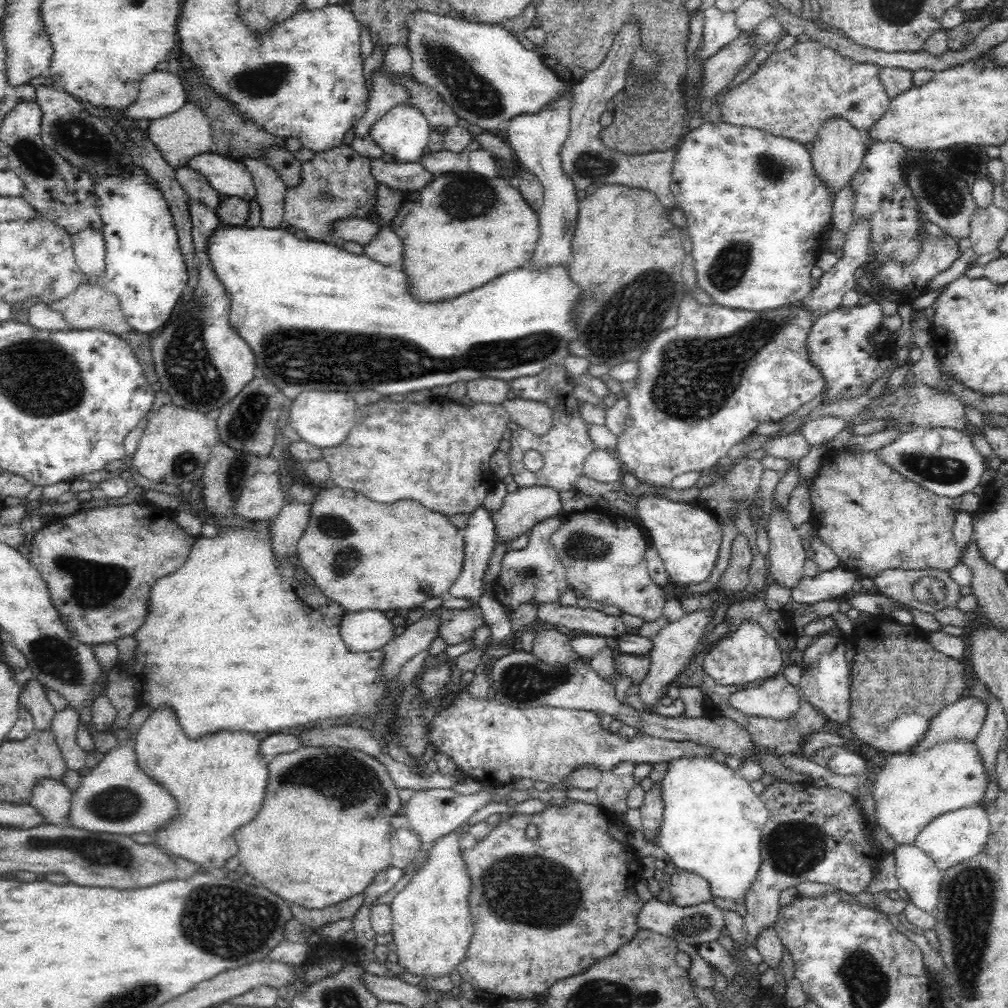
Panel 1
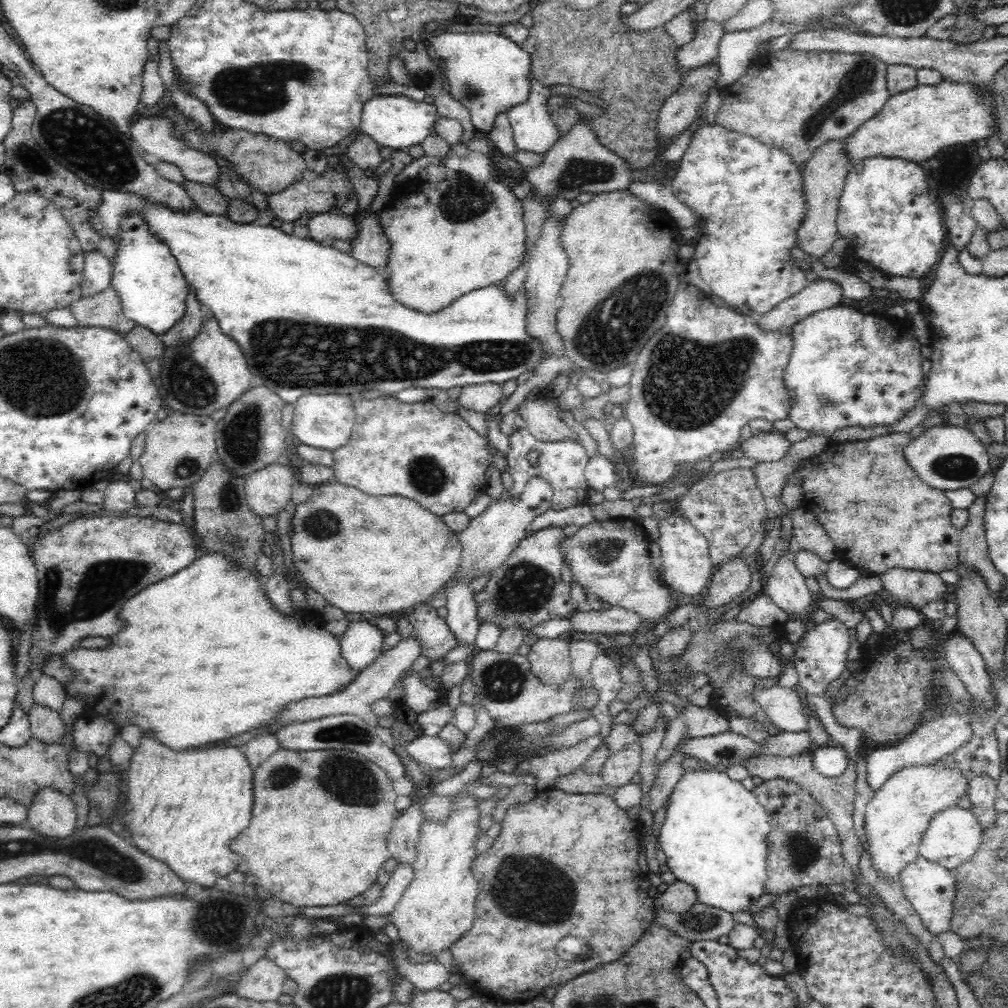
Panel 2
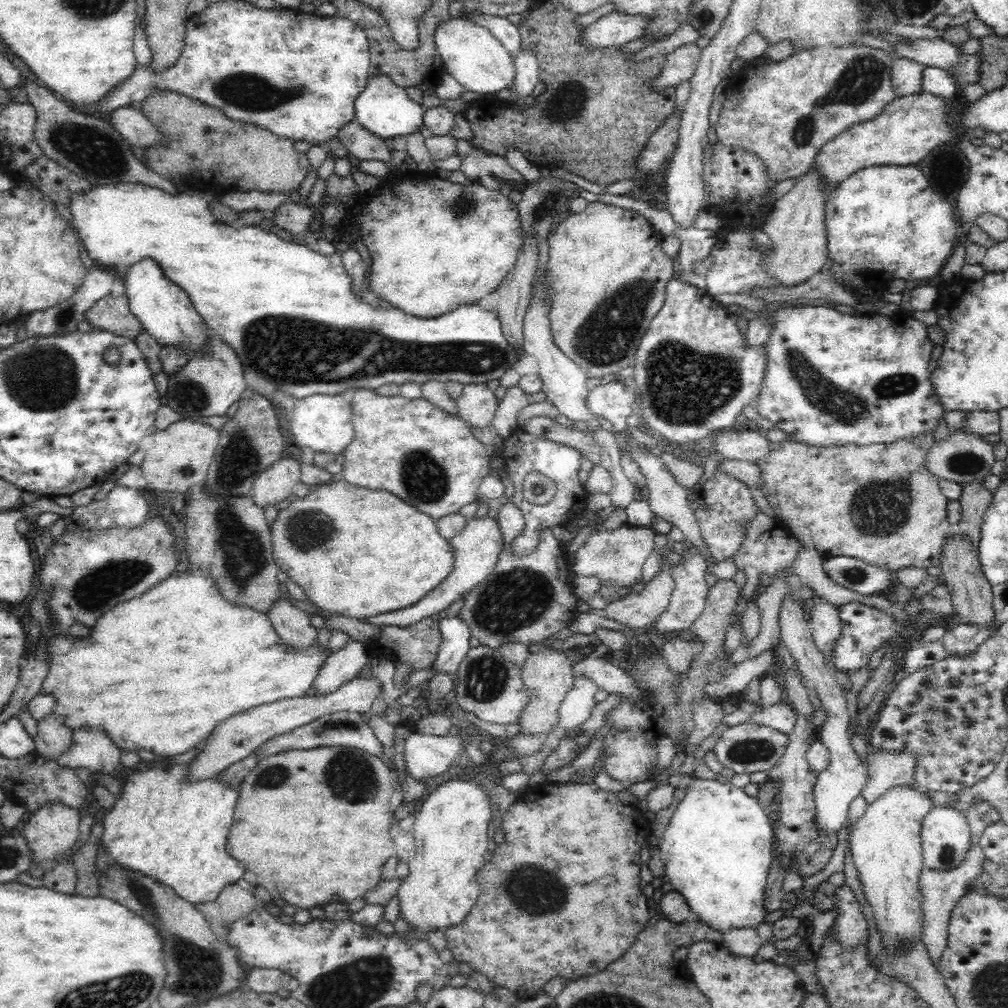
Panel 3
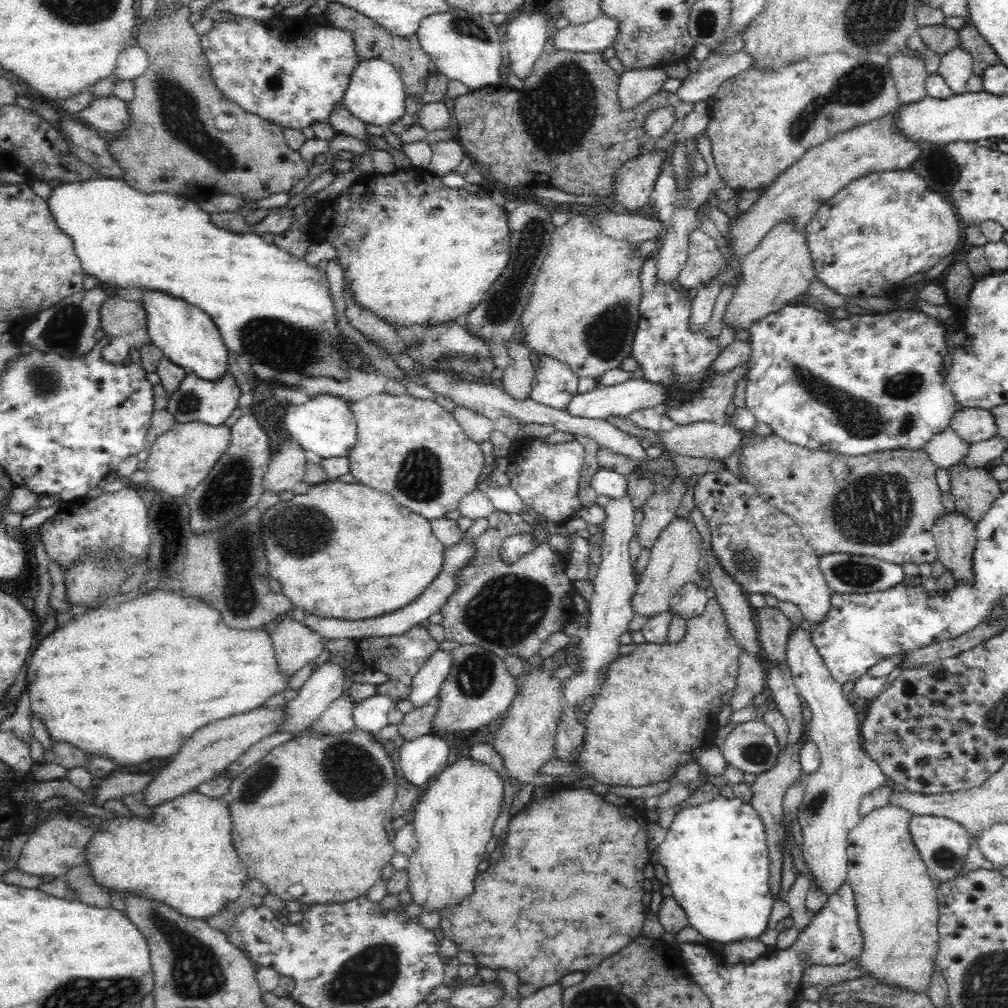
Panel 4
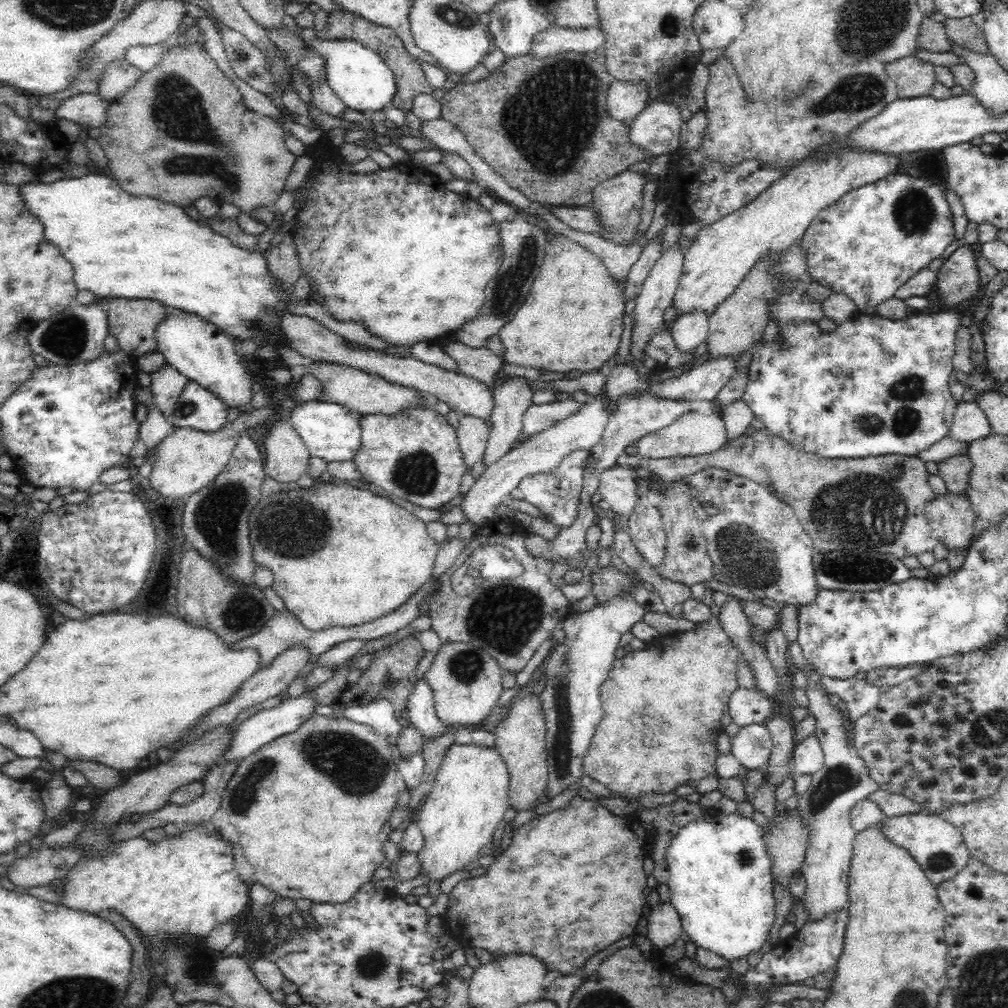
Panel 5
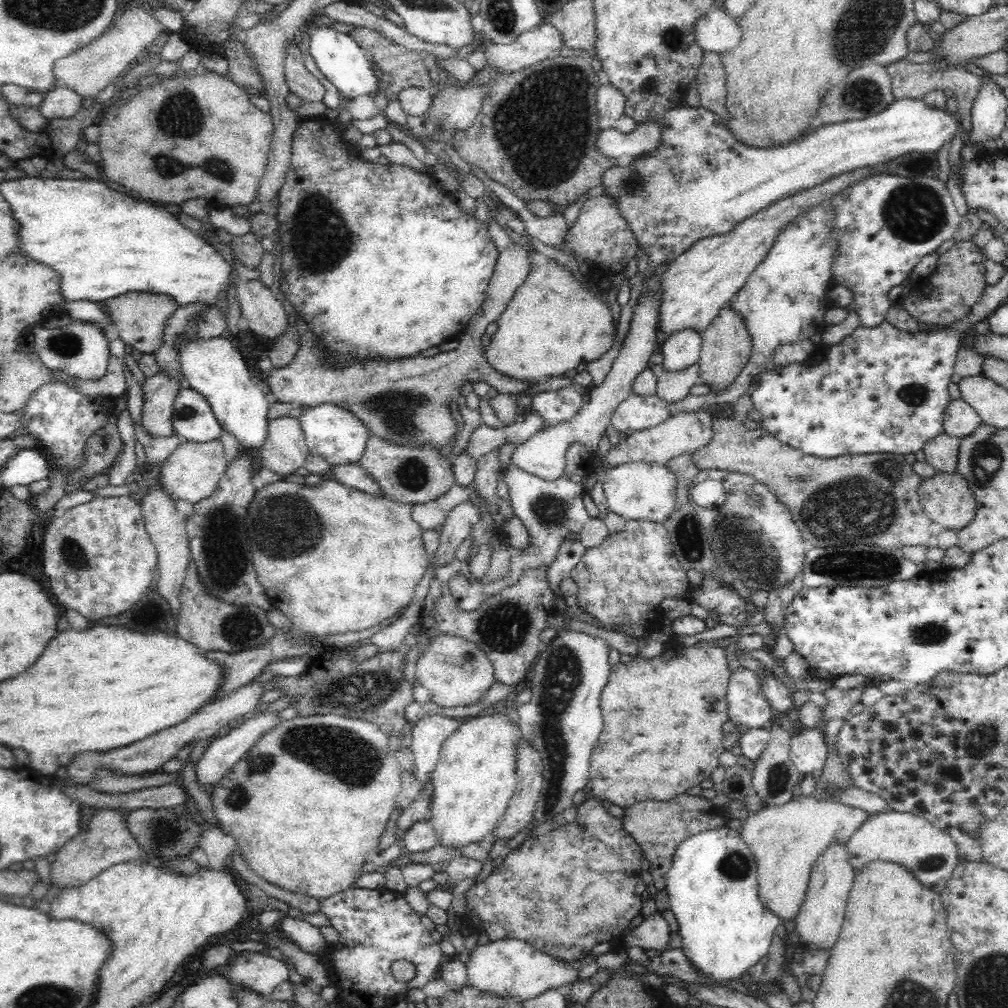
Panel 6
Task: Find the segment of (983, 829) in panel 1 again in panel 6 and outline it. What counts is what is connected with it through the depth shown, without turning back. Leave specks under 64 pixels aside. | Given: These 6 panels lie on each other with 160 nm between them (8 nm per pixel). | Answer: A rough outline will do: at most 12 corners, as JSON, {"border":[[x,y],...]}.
{"border":[[870,813],[845,842],[853,874],[890,861],[941,893],[956,843],[924,818]]}

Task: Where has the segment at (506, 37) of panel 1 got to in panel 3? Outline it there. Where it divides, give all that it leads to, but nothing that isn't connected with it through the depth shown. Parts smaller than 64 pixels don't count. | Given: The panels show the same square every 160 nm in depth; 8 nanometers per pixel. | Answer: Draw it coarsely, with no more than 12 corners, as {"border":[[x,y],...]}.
{"border":[[464,17],[434,27],[443,71],[464,90],[514,83],[514,57]]}

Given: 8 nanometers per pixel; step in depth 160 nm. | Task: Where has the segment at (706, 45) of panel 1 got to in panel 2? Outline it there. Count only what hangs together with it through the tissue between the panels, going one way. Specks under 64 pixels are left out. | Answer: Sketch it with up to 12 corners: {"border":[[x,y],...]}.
{"border":[[701,21],[694,38],[676,50],[684,75],[717,58],[723,25]]}

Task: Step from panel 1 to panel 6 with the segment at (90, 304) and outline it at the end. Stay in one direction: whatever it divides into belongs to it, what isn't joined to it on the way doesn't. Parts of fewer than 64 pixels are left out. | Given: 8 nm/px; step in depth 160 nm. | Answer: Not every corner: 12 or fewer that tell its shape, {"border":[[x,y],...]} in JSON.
{"border":[[128,292],[106,300],[119,338],[143,354],[160,346],[179,306],[172,297]]}

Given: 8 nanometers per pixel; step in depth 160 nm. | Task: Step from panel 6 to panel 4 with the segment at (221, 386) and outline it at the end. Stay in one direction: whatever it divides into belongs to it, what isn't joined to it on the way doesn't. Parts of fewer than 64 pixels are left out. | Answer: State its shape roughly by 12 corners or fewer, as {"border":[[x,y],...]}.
{"border":[[143,292],[153,345],[187,373],[227,375],[228,347],[207,312]]}

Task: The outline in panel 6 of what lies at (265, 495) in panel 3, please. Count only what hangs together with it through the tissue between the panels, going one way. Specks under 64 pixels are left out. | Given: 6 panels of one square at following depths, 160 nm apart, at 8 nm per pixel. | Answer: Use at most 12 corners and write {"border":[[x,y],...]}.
{"border":[[299,419],[268,423],[262,466],[292,475],[309,454]]}

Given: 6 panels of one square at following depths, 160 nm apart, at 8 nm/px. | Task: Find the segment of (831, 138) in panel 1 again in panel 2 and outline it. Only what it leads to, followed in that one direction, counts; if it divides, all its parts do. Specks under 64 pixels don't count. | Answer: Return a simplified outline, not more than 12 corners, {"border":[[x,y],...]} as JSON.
{"border":[[843,140],[804,166],[806,212],[796,245],[822,262],[838,238],[836,212],[851,166]]}

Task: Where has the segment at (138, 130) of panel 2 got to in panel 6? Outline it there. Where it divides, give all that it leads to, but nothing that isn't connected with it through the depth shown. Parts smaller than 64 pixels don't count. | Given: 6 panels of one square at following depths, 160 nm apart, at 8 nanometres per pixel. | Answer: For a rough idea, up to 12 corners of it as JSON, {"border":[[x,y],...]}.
{"border":[[59,84],[42,95],[40,113],[48,119],[70,118],[88,105]]}

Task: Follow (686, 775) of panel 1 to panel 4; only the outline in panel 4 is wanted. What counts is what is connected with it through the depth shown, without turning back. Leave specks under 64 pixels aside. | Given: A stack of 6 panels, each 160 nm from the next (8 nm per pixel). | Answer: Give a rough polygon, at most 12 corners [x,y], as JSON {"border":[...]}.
{"border":[[756,810],[675,814],[656,850],[706,940],[758,939],[775,901]]}

